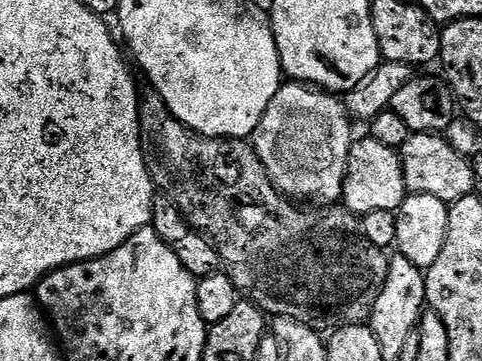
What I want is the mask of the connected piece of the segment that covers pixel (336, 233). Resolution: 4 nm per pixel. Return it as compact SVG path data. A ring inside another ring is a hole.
M150 86L144 87L139 93L139 141L143 144L145 166L149 170L156 189L171 201L171 204L183 215L190 228L194 228L196 232L200 232L206 240L210 240L214 244L219 255L222 271L233 282L236 293L242 299L251 301L268 317L284 316L285 318L293 318L297 322L308 324L310 328L316 330L324 330L323 328L334 330L342 328L345 324L363 324L370 317L371 303L375 300L375 292L372 289L377 290L387 280L389 256L384 249L373 246L361 235L359 221L354 212L348 212L342 206L327 206L324 208L319 206L296 206L271 185L265 166L261 166L261 158L257 158L254 147L246 139L203 136L200 132L194 132L171 114L165 106L161 94Z

